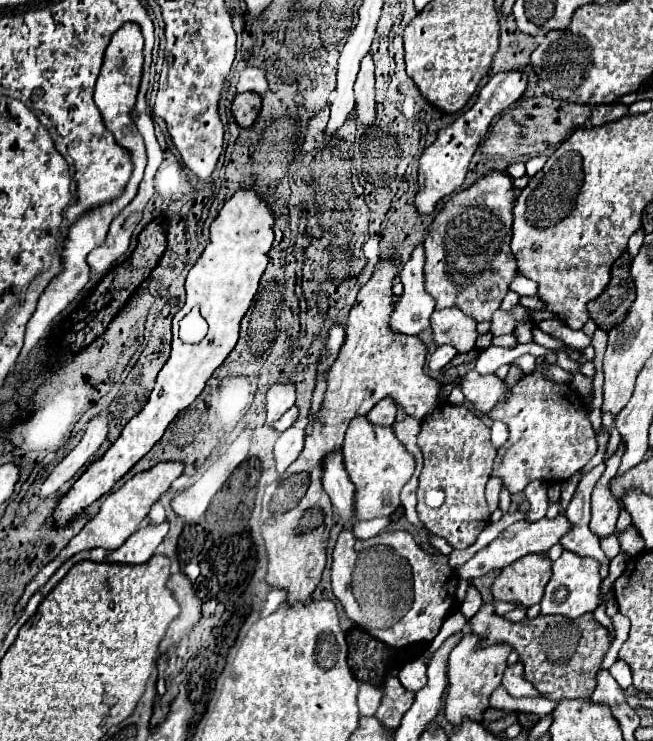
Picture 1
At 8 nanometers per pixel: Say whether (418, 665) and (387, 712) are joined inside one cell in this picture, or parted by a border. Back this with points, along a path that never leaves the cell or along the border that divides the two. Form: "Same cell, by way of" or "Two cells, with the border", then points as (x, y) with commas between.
Two cells, with the border (398, 676), (400, 683), (402, 683), (402, 685), (404, 685), (404, 687), (408, 689), (408, 691), (413, 691), (415, 694)

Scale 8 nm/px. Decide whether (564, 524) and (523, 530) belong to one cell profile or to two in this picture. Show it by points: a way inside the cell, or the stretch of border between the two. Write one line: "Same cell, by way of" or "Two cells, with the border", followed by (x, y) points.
Same cell, by way of (543, 532)

